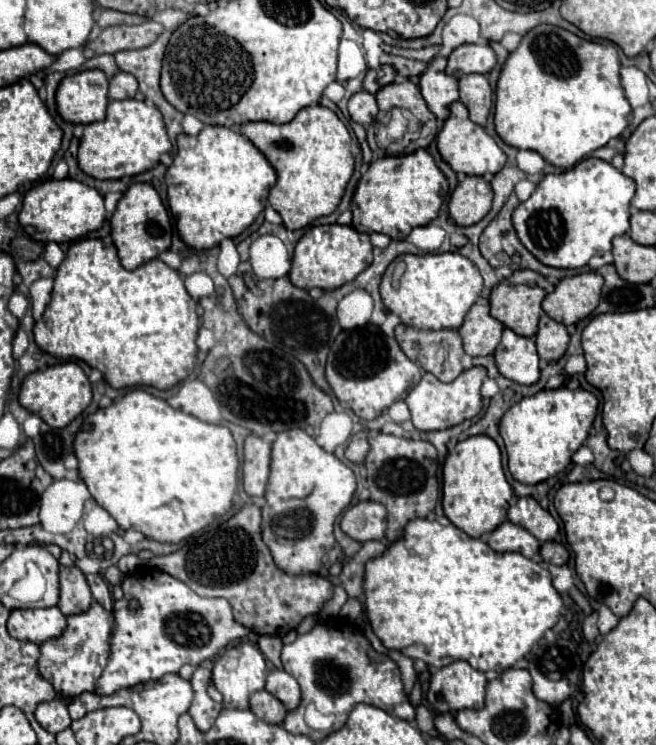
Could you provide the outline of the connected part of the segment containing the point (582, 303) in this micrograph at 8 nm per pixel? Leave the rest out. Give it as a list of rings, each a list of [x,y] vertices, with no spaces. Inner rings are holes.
[[[581,273],[565,277],[555,291],[543,299],[543,311],[563,325],[579,323],[599,305],[603,277],[599,273]]]

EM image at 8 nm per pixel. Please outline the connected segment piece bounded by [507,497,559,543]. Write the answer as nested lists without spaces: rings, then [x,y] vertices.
[[[521,497],[515,505],[509,507],[507,517],[515,525],[523,525],[523,529],[527,529],[541,543],[551,541],[559,531],[559,525],[551,513],[541,509],[533,497]]]

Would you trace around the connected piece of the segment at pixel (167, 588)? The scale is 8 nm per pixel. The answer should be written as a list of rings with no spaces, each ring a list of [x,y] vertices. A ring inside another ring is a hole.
[[[145,567],[141,571],[129,573],[121,587],[125,597],[115,601],[111,655],[109,665],[95,689],[99,695],[111,695],[123,687],[153,681],[167,673],[177,673],[187,663],[197,667],[215,657],[223,647],[227,647],[227,643],[249,635],[247,627],[235,623],[233,609],[227,599],[199,597],[183,581],[159,569]],[[131,599],[141,603],[139,611],[129,611]]]

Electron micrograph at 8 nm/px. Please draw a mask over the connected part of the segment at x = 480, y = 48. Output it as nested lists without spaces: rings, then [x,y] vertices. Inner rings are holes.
[[[487,43],[481,45],[459,45],[449,57],[447,57],[447,69],[445,73],[459,79],[469,73],[481,73],[487,75],[493,65],[497,63],[497,57],[493,49]]]

